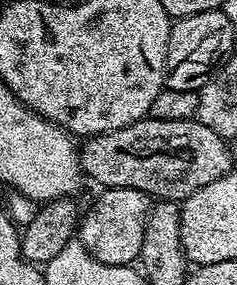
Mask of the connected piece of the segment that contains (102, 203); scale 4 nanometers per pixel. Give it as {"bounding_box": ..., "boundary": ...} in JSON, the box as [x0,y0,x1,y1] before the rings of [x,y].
{"bounding_box":[76,187,151,266],"boundary":[[[116,187],[115,189],[103,188],[99,193],[102,194],[91,203],[90,210],[87,211],[86,209],[81,214],[80,226],[76,237],[79,241],[82,241],[87,251],[98,259],[100,263],[133,266],[142,255],[146,217],[150,213],[151,198],[147,197],[145,193],[135,189],[125,189],[124,187]]]}

